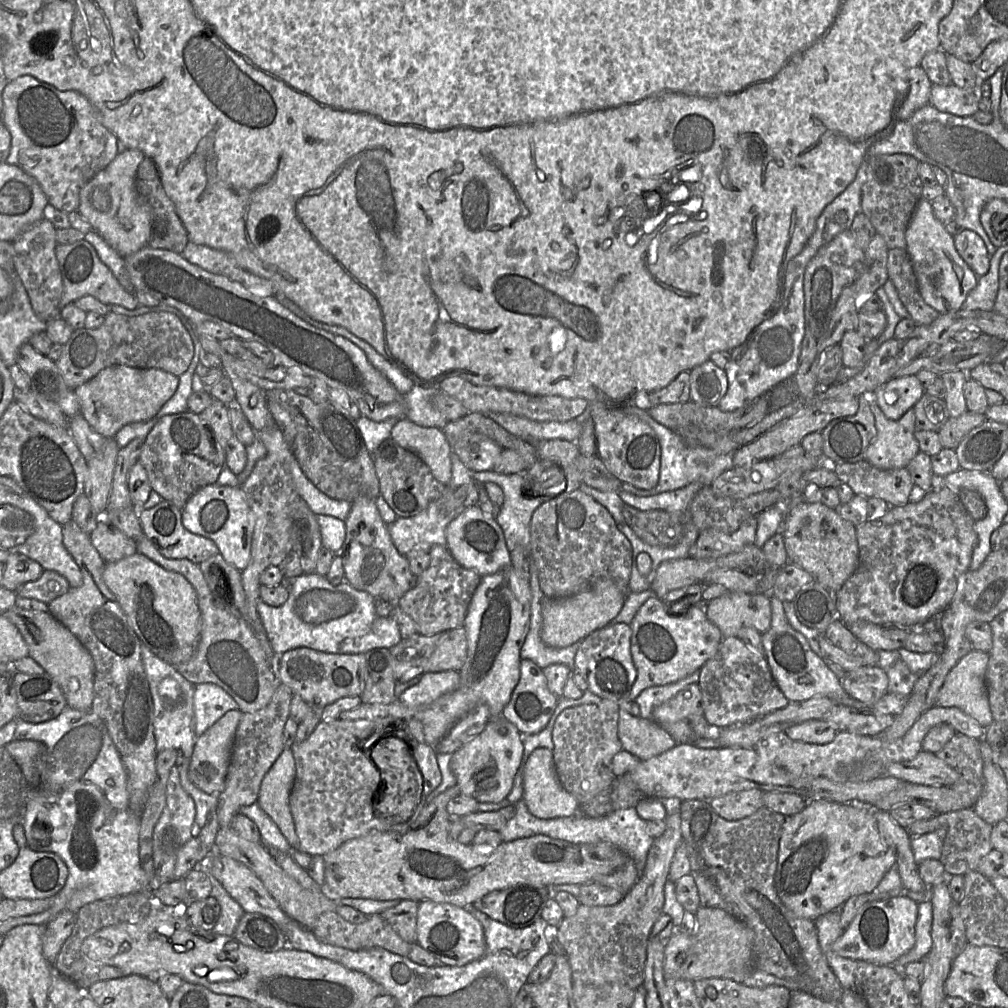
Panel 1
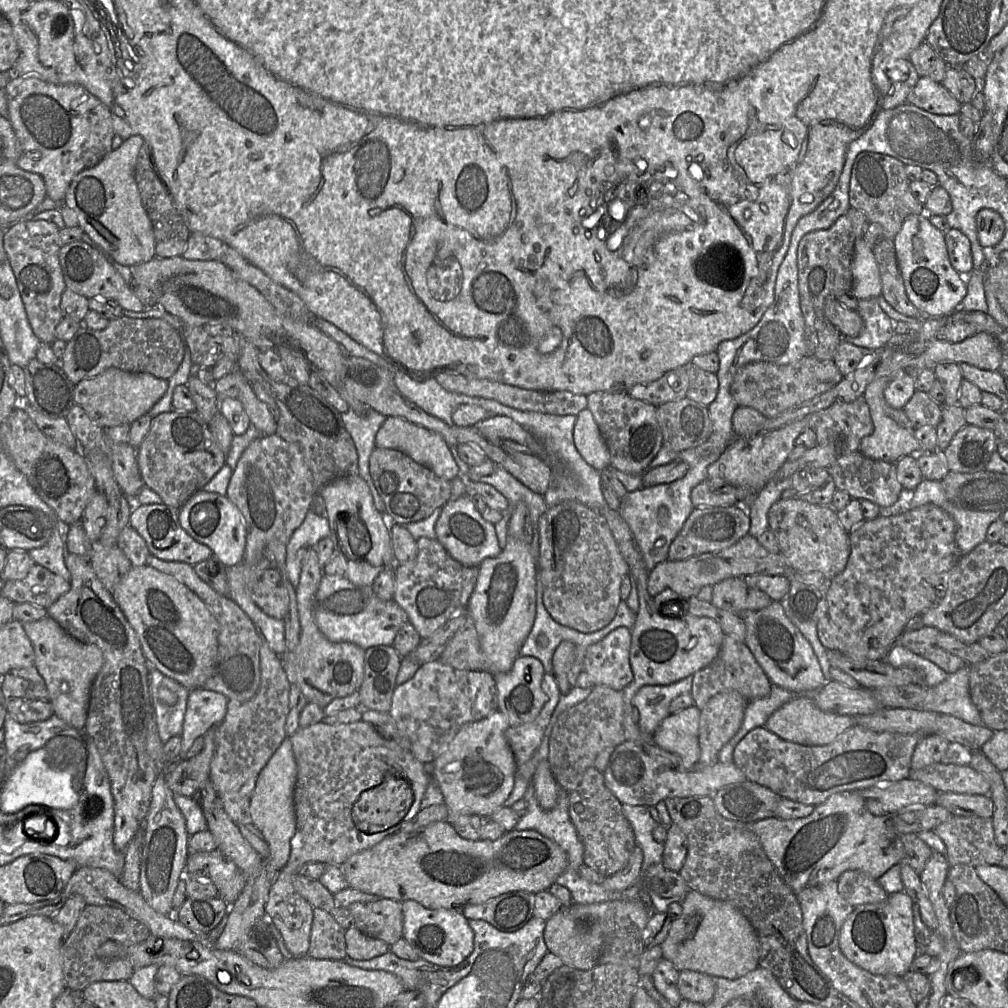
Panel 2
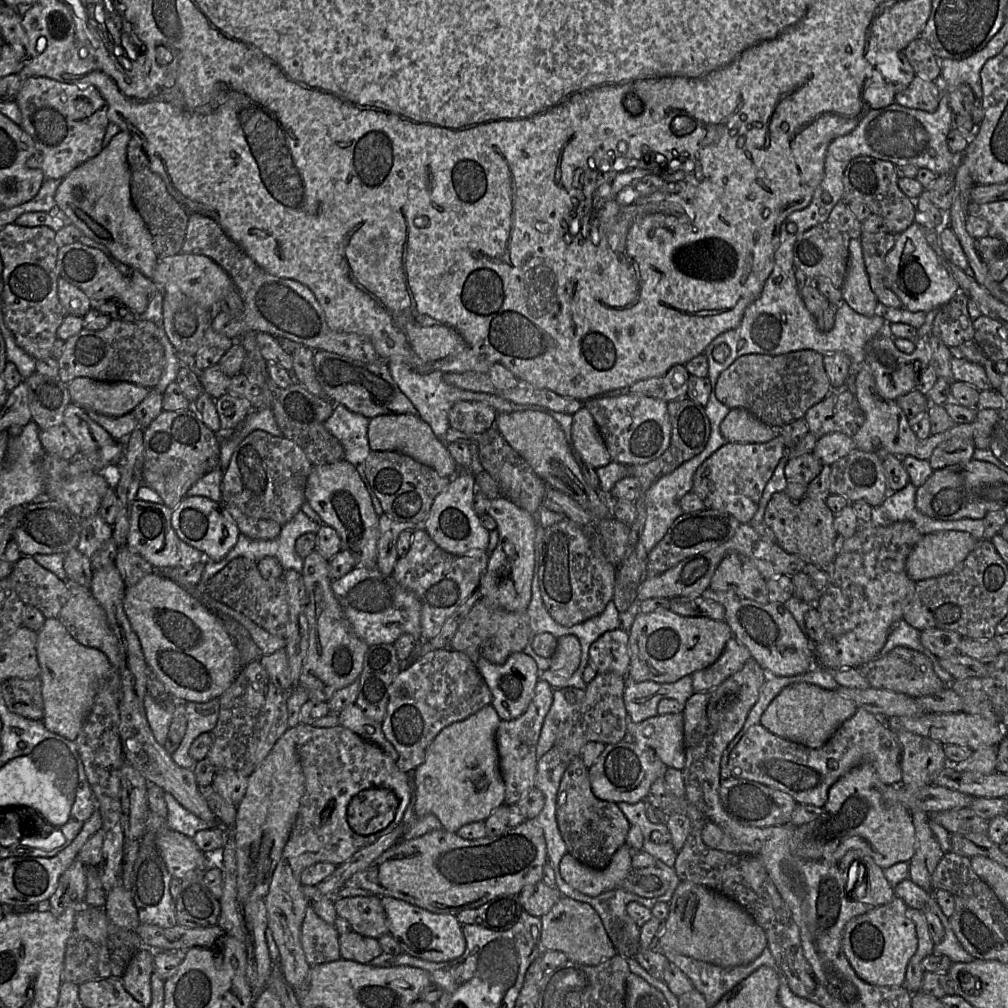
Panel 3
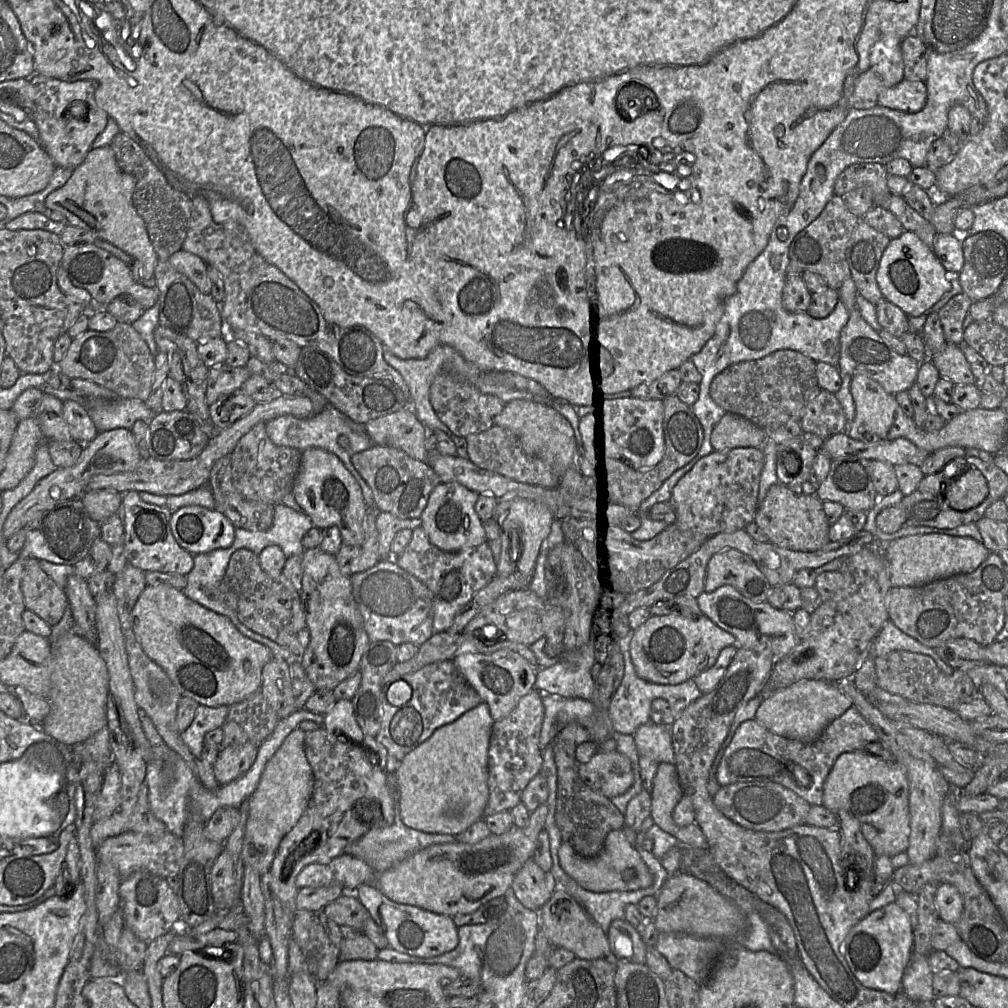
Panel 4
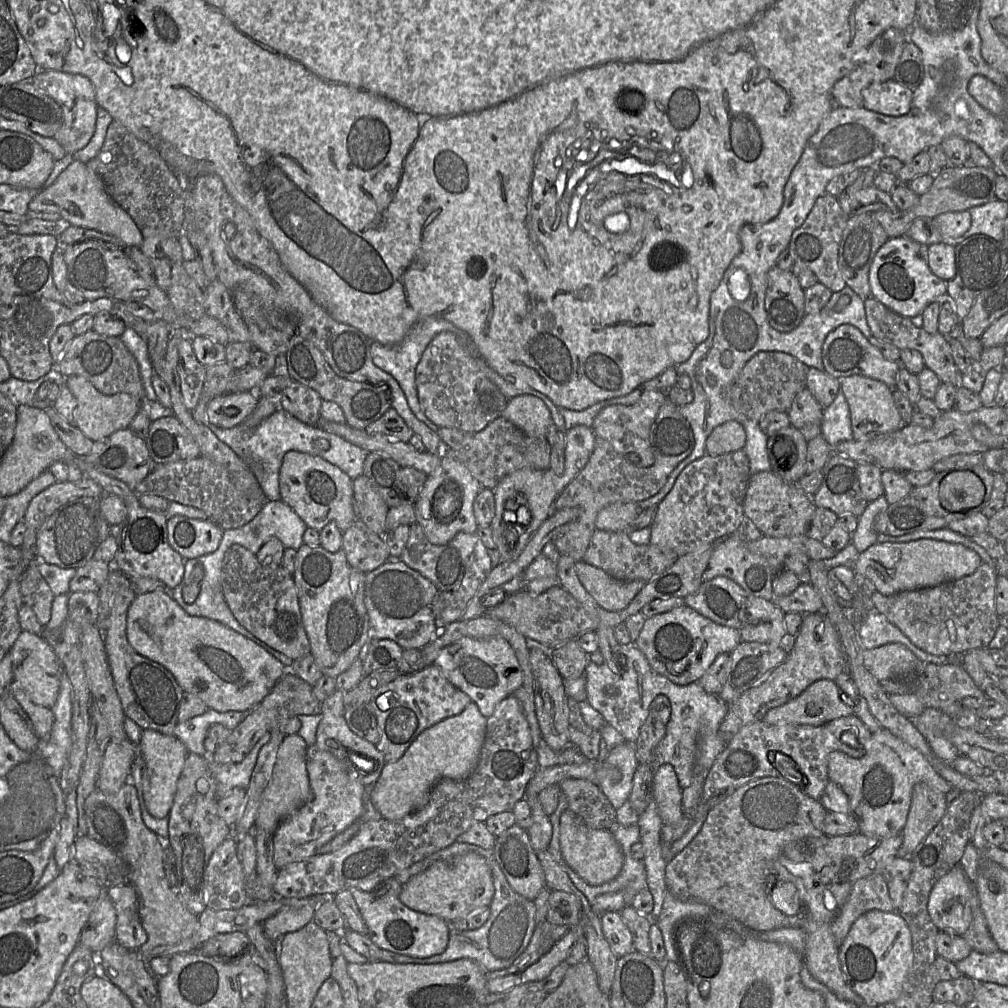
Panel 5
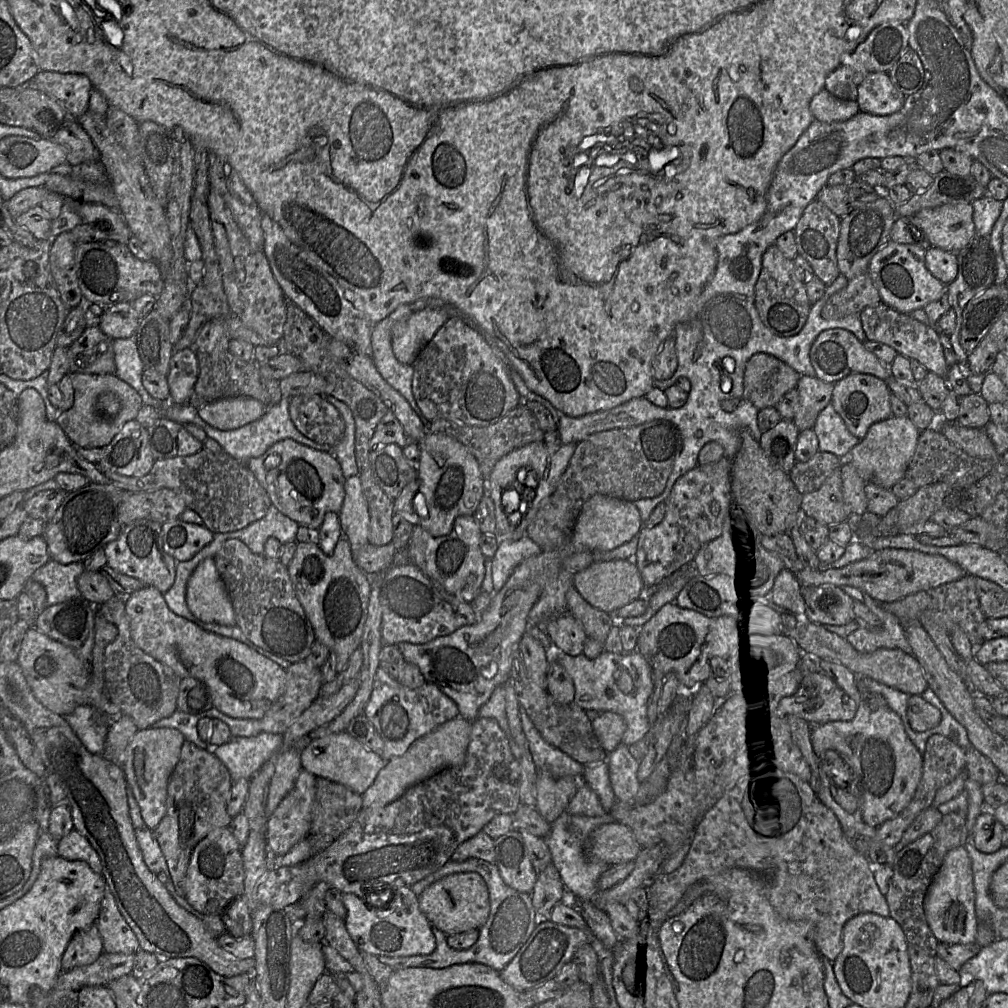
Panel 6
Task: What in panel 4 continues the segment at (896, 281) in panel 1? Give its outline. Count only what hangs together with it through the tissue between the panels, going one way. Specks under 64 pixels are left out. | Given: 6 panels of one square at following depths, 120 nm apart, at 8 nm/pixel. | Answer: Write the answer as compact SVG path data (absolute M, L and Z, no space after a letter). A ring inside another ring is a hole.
M860 219L846 248L846 260L858 294L871 303L886 300L876 275L883 252L891 239Z

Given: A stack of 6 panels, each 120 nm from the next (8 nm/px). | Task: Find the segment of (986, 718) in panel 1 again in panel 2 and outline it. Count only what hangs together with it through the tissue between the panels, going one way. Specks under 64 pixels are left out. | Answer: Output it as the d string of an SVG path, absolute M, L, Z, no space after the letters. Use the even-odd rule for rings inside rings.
M967 664L966 666L958 669L956 672L947 675L946 679L940 684L928 687L928 692L924 702L922 703L920 709L915 710L941 712L957 717L964 722L973 725L984 725L981 715L970 697L969 672L970 665Z

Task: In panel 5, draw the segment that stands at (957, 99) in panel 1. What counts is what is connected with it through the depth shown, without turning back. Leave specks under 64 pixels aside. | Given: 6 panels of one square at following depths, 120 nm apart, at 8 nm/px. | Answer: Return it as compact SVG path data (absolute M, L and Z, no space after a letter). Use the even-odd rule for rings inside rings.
M894 79L872 84L863 91L863 108L887 115L902 116L910 112L913 91Z

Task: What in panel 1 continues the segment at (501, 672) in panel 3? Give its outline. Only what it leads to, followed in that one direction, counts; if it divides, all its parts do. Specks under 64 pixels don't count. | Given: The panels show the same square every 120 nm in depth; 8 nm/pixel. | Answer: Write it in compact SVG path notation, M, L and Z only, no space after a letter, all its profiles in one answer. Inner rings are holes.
M520 660L520 678L502 717L512 723L520 733L533 735L548 724L559 698L547 687L542 669L533 661Z

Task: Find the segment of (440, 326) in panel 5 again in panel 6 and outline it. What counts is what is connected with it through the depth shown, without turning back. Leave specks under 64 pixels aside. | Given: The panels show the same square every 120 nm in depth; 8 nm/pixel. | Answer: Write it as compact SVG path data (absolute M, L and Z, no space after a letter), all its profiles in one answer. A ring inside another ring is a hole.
M429 298L400 305L387 318L373 325L371 334L372 359L380 375L396 389L410 404L418 418L428 431L429 421L420 411L412 392L414 368L412 365L400 363L392 350L393 327L405 321L413 313L426 307L441 308L444 303L439 299Z

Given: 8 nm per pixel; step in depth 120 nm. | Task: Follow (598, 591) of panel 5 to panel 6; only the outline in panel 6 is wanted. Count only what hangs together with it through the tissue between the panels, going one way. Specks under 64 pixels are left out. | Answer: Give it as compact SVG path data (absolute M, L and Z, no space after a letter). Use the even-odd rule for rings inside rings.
M633 560L593 562L574 574L574 586L593 607L611 613L645 595L645 585Z

